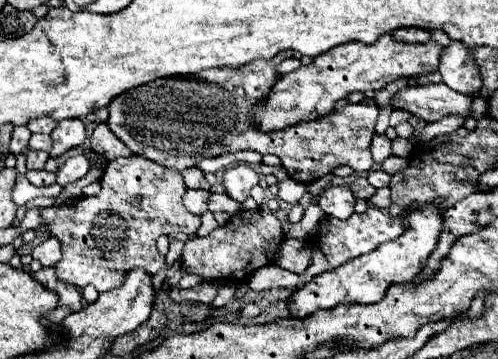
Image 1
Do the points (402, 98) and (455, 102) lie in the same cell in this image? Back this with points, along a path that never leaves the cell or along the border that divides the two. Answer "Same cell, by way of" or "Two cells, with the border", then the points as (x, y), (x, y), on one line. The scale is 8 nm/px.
Same cell, by way of (445, 95)

